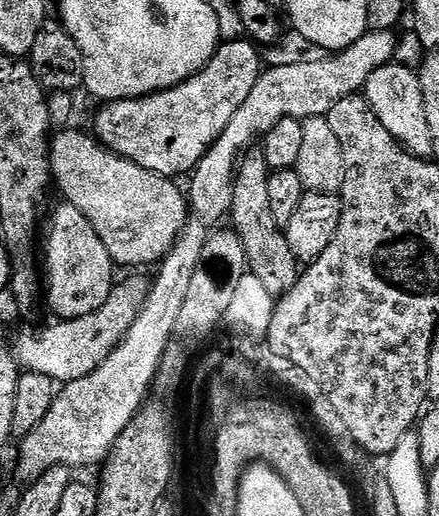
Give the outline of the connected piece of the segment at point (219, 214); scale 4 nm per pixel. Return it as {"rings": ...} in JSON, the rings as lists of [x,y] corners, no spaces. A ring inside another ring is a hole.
{"rings":[[[378,29],[366,31],[351,47],[334,52],[332,55],[322,56],[325,57],[322,61],[297,61],[294,65],[277,65],[274,69],[266,68],[262,72],[255,87],[251,87],[251,95],[243,99],[243,107],[239,107],[239,111],[231,115],[231,123],[227,123],[223,135],[215,139],[207,155],[203,155],[201,162],[193,168],[188,178],[189,189],[187,185],[189,217],[185,220],[185,225],[181,228],[181,233],[177,236],[177,242],[171,247],[171,251],[156,266],[157,278],[154,279],[153,285],[151,281],[148,286],[145,305],[139,311],[135,323],[131,323],[131,331],[127,331],[125,338],[117,344],[116,351],[107,355],[104,363],[95,371],[91,371],[91,375],[61,385],[51,411],[47,411],[47,419],[43,419],[43,423],[39,423],[39,427],[32,429],[20,442],[21,473],[25,479],[38,477],[52,465],[97,467],[104,462],[113,449],[114,443],[119,439],[119,435],[123,435],[131,419],[135,419],[135,415],[150,396],[153,381],[159,371],[159,363],[170,341],[174,340],[175,323],[179,319],[179,310],[187,300],[187,290],[192,276],[195,275],[195,267],[199,267],[199,255],[203,255],[203,243],[207,243],[209,236],[226,220],[231,207],[233,176],[237,173],[238,161],[246,151],[254,148],[264,138],[267,131],[271,131],[271,127],[275,127],[275,123],[279,123],[279,119],[294,117],[296,121],[302,122],[307,117],[324,117],[329,114],[331,107],[335,107],[335,103],[339,103],[339,99],[352,97],[358,91],[364,90],[370,75],[396,58],[393,56],[397,53],[397,35],[393,31]]]}

